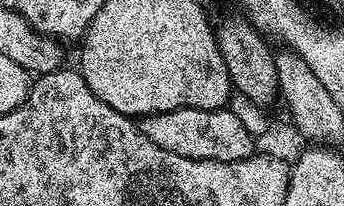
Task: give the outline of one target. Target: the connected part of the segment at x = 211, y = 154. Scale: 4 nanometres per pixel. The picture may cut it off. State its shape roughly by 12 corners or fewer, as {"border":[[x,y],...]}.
{"border":[[230,108],[160,110],[143,138],[185,158],[247,159],[255,139]]}

